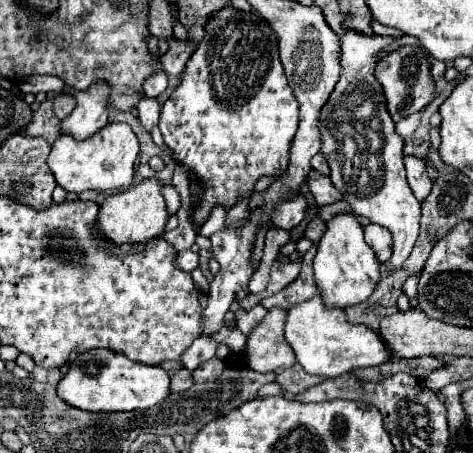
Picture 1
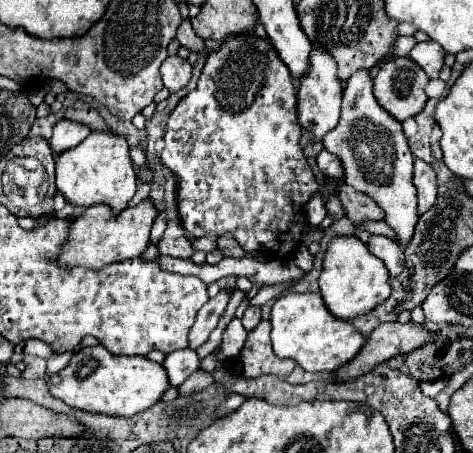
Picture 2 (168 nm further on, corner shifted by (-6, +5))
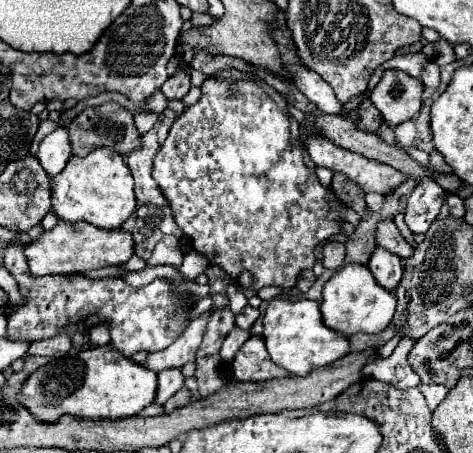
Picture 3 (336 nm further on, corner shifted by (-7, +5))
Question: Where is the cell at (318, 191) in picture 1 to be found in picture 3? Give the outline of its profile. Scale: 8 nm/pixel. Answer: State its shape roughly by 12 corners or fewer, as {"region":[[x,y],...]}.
{"region":[[392,220],[378,224],[378,246],[404,260],[414,248]]}

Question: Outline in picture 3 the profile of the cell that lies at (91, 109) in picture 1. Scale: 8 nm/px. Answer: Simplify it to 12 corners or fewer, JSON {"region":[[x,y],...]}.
{"region":[[58,126],[44,138],[36,158],[48,178],[64,170],[72,148]]}

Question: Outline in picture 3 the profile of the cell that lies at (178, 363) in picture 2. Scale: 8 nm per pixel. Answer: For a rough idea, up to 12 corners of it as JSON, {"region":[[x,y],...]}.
{"region":[[180,370],[158,374],[156,404],[164,404],[184,386]]}

